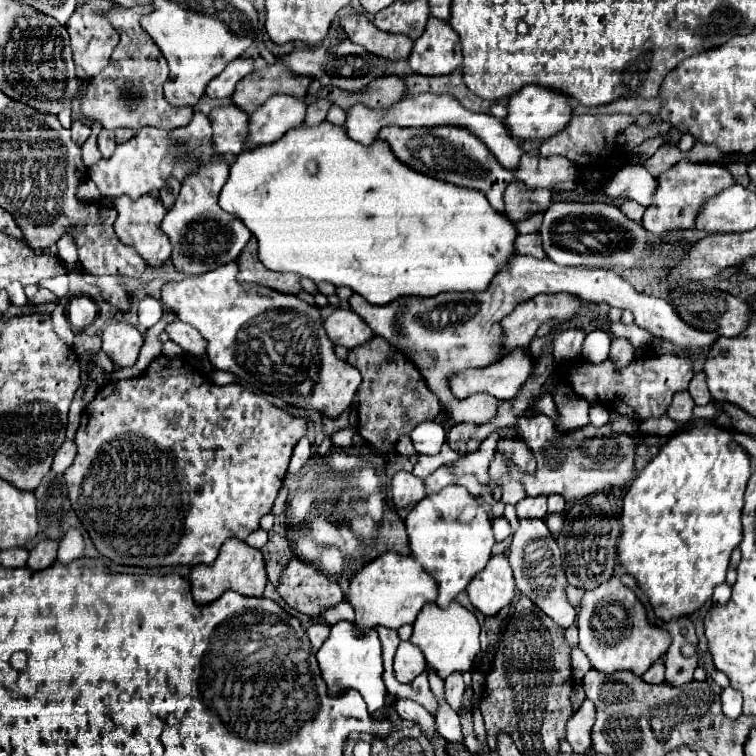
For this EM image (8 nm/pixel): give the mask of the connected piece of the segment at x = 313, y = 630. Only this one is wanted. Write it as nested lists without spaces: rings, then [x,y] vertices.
[[[314,623],[314,625],[310,625],[310,629],[308,629],[308,639],[310,639],[314,651],[318,651],[318,649],[322,647],[322,643],[324,643],[326,637],[328,637],[328,633],[330,633],[330,627],[324,625],[324,623]]]

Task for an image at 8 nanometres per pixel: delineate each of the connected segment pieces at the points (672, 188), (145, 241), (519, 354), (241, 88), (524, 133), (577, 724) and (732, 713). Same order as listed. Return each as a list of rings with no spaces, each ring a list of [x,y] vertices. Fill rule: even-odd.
[[[682,159],[672,169],[664,171],[660,175],[658,189],[654,193],[654,201],[646,209],[642,225],[654,237],[660,237],[670,231],[694,229],[694,217],[696,217],[700,205],[730,185],[734,185],[734,179],[724,167],[712,165],[712,163],[710,165],[708,163],[692,163],[688,159]]]
[[[146,195],[146,197],[140,197],[140,199],[130,199],[130,197],[118,197],[114,201],[114,207],[118,211],[118,219],[114,223],[114,231],[116,231],[116,237],[124,243],[124,245],[130,245],[138,251],[138,255],[150,265],[150,267],[160,267],[168,261],[170,257],[170,241],[166,239],[166,235],[160,231],[160,221],[166,213],[164,205],[152,197],[152,195]]]
[[[516,349],[504,355],[502,361],[494,365],[482,369],[466,369],[462,373],[450,375],[448,385],[458,399],[466,399],[472,393],[488,393],[498,401],[508,401],[514,399],[514,395],[522,389],[532,371],[532,355]]]
[[[282,61],[266,65],[262,69],[254,69],[250,77],[244,77],[238,83],[238,89],[232,93],[232,101],[244,113],[254,113],[258,105],[262,105],[272,95],[292,95],[292,97],[306,97],[310,77],[294,77]]]
[[[526,85],[518,93],[514,93],[508,99],[508,115],[504,119],[504,125],[508,125],[510,135],[518,137],[522,141],[526,139],[548,139],[552,135],[558,135],[570,121],[570,105],[568,97],[562,93],[556,93],[552,89],[542,89],[538,85]]]
[[[586,699],[580,709],[568,719],[566,725],[566,733],[568,733],[568,743],[572,745],[574,753],[588,753],[592,749],[592,741],[590,741],[590,729],[594,725],[594,705]]]
[[[726,687],[720,694],[722,710],[729,719],[737,719],[742,714],[743,697],[732,687]]]

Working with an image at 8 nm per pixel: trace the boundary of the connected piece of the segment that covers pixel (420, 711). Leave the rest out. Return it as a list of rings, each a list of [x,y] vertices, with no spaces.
[[[394,699],[394,709],[396,713],[402,717],[402,719],[414,719],[424,735],[438,747],[438,745],[446,745],[446,741],[442,737],[436,735],[436,729],[434,729],[434,715],[430,715],[422,705],[410,701],[410,699]]]

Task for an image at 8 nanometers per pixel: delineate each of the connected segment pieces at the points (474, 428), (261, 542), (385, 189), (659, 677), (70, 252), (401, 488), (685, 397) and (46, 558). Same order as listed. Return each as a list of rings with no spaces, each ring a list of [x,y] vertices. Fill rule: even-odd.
[[[458,423],[448,431],[448,445],[458,451],[460,455],[466,455],[474,449],[478,449],[478,443],[482,443],[496,427],[486,423],[486,425],[470,425],[470,423]]]
[[[256,529],[254,533],[250,533],[250,535],[246,537],[246,543],[248,543],[250,547],[254,547],[254,549],[262,549],[262,547],[266,545],[266,541],[268,541],[268,533],[266,533],[264,529]]]
[[[328,121],[308,127],[308,125],[300,125],[292,131],[288,131],[282,139],[274,141],[274,145],[266,145],[266,147],[258,147],[254,151],[242,151],[238,155],[238,159],[234,161],[234,165],[230,167],[230,177],[226,181],[226,185],[222,187],[220,193],[220,207],[232,215],[236,215],[256,237],[258,241],[258,259],[262,261],[262,265],[270,271],[290,271],[290,273],[298,273],[302,277],[312,279],[314,283],[318,281],[328,281],[332,285],[346,285],[350,287],[354,293],[362,295],[364,299],[368,299],[374,305],[388,305],[390,301],[398,299],[398,297],[434,297],[442,291],[484,291],[490,281],[494,279],[494,275],[502,269],[506,269],[510,257],[516,255],[514,249],[514,241],[518,237],[518,231],[514,229],[514,223],[504,217],[502,213],[494,211],[488,201],[486,195],[482,191],[474,191],[474,189],[462,189],[456,185],[450,185],[446,181],[438,181],[432,177],[426,177],[422,173],[416,173],[414,169],[410,169],[408,165],[402,165],[390,147],[386,147],[386,141],[376,139],[370,147],[352,141],[346,135],[344,127],[336,127],[330,125]],[[310,159],[318,161],[318,173],[310,175],[306,165]]]
[[[656,661],[656,663],[642,675],[642,679],[644,679],[646,683],[652,683],[652,685],[664,683],[664,665],[662,665],[662,661]]]
[[[64,235],[58,243],[56,243],[58,251],[56,255],[60,257],[60,261],[66,265],[66,269],[70,271],[80,271],[80,261],[78,261],[78,251],[76,251],[76,243],[70,235]]]
[[[398,471],[392,477],[392,505],[394,509],[404,509],[406,505],[424,499],[424,481],[408,471]]]
[[[682,391],[682,393],[676,393],[672,403],[670,403],[670,409],[668,409],[668,417],[674,419],[674,421],[680,421],[680,423],[688,423],[692,419],[692,409],[694,409],[694,401],[690,397],[688,391]]]
[[[40,541],[32,551],[30,557],[26,561],[26,567],[30,567],[30,571],[36,569],[46,569],[56,561],[56,551],[58,551],[58,541]]]

